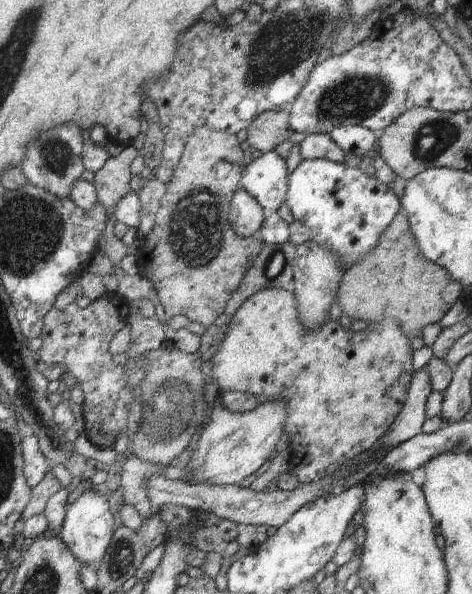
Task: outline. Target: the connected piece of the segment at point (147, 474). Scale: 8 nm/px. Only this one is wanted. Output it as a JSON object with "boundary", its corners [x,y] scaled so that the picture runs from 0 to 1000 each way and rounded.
{"boundary":[[[271,763],[246,786],[256,796],[263,847],[284,852],[301,875],[326,867],[311,811],[322,803],[343,800],[345,786],[347,781],[339,778],[303,776],[278,763]]]}

